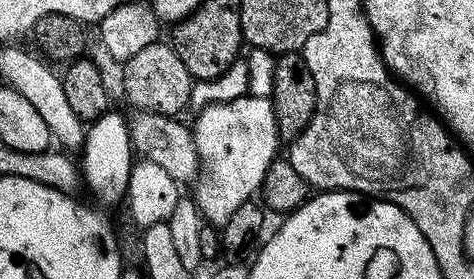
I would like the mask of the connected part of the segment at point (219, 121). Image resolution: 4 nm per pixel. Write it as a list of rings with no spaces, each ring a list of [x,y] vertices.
[[[253,96],[236,97],[220,105],[206,105],[196,114],[197,122],[191,125],[201,181],[195,192],[196,205],[202,218],[216,227],[225,225],[231,211],[250,200],[253,192],[264,186],[267,171],[279,157],[279,134],[272,100],[268,96]]]

